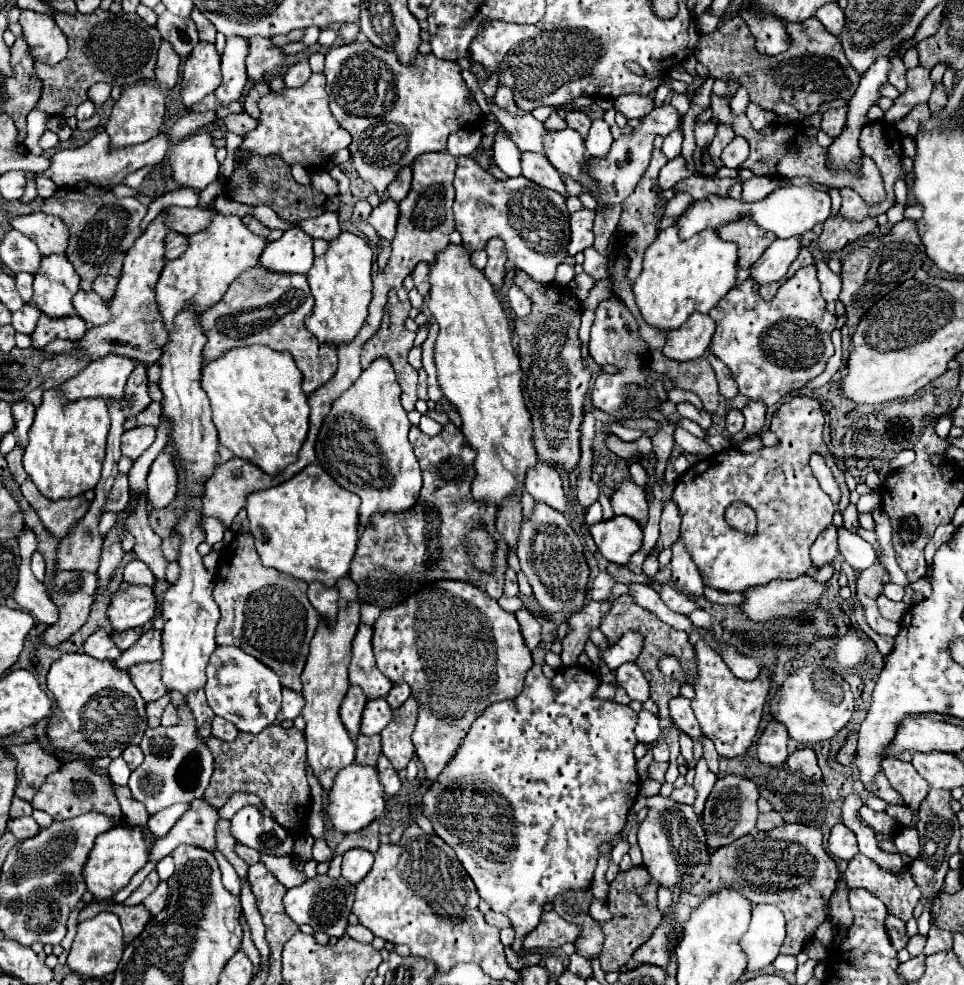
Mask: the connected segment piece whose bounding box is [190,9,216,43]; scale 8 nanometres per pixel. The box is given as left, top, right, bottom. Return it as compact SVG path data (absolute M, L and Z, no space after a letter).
M194 9L192 11L192 21L196 23L196 29L198 29L198 33L200 33L200 41L206 41L206 43L214 43L214 37L216 37L216 27L198 11L198 9Z

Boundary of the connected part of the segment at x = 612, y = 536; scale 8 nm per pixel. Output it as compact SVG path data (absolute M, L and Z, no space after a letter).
M626 515L592 525L590 535L602 557L618 565L626 565L642 545L642 527Z

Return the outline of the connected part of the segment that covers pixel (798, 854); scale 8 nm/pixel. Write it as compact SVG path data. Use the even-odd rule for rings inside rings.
M786 823L772 831L756 831L750 835L740 837L732 845L724 845L712 853L710 867L700 883L692 887L692 893L682 895L680 901L672 907L672 921L674 927L670 927L668 917L662 919L662 925L654 931L648 943L644 943L626 963L622 969L632 969L638 963L654 963L660 967L666 967L672 957L670 943L678 943L680 931L688 919L688 915L700 905L704 899L708 899L712 893L718 893L720 889L736 889L738 893L744 893L752 905L758 903L772 903L776 905L784 917L786 917L786 939L780 947L780 953L784 955L798 955L802 951L804 941L812 939L812 933L816 927L826 919L824 905L828 903L832 891L836 889L838 881L838 867L830 859L830 855L824 849L822 833L814 827L800 825L800 823Z

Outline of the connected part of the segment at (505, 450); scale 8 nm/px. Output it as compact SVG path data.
M448 245L446 251L438 253L432 269L430 269L430 299L428 309L432 311L436 323L440 325L440 335L434 345L434 361L438 367L438 383L442 387L444 397L456 407L462 417L462 433L470 447L476 451L474 471L476 477L472 481L472 495L480 503L502 507L504 499L516 491L524 491L524 477L532 465L538 465L536 447L532 439L532 417L528 407L524 405L522 395L522 373L520 359L512 345L512 329L508 317L502 309L500 299L496 297L494 287L488 279L470 263L470 253L462 245Z

